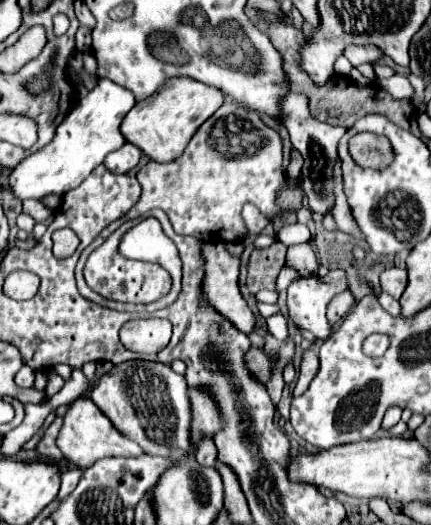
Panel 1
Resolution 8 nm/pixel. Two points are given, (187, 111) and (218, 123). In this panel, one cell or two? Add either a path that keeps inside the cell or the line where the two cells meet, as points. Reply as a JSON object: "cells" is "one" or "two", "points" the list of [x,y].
{"cells":"two","points":[[169,163],[175,161],[184,153],[200,125],[203,125],[208,120],[208,117],[211,117],[222,105]]}

